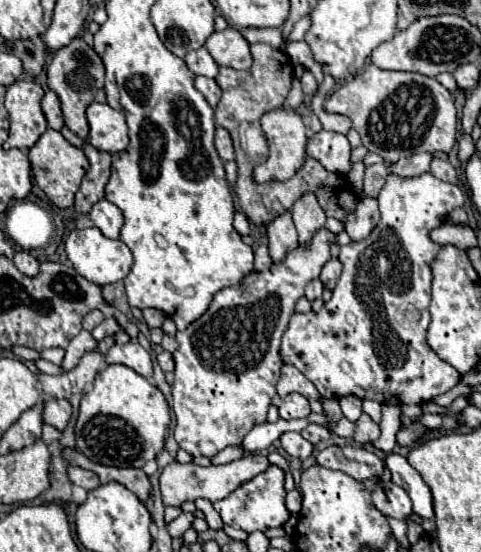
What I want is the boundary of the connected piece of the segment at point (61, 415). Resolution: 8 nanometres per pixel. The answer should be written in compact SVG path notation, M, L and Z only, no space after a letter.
M44 398L42 400L42 422L48 426L54 426L56 430L64 430L72 414L72 406L68 400L56 400L56 398Z

